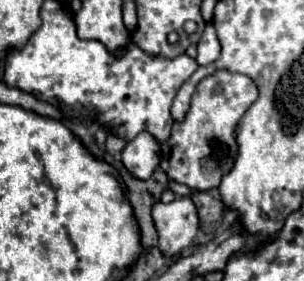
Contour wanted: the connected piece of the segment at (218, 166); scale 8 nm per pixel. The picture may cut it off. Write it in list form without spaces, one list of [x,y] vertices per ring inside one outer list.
[[[217,70],[203,78],[191,98],[189,112],[183,120],[173,124],[171,136],[161,144],[161,168],[167,176],[199,192],[217,188],[237,158],[235,128],[255,100],[257,86],[249,76]]]

